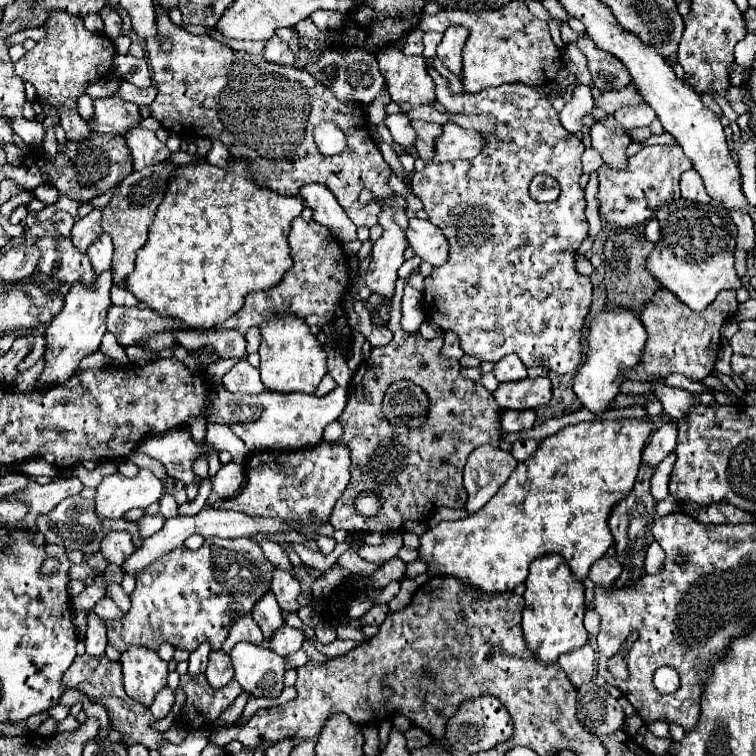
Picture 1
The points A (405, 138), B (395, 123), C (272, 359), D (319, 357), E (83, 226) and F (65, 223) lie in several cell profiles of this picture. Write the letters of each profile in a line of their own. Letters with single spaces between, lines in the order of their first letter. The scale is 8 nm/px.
A B
C D
E
F

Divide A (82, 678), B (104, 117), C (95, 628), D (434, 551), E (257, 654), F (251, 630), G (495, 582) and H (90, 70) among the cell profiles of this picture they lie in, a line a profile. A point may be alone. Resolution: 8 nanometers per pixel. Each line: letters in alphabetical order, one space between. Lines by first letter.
A
B
C
D G
E
F
H

